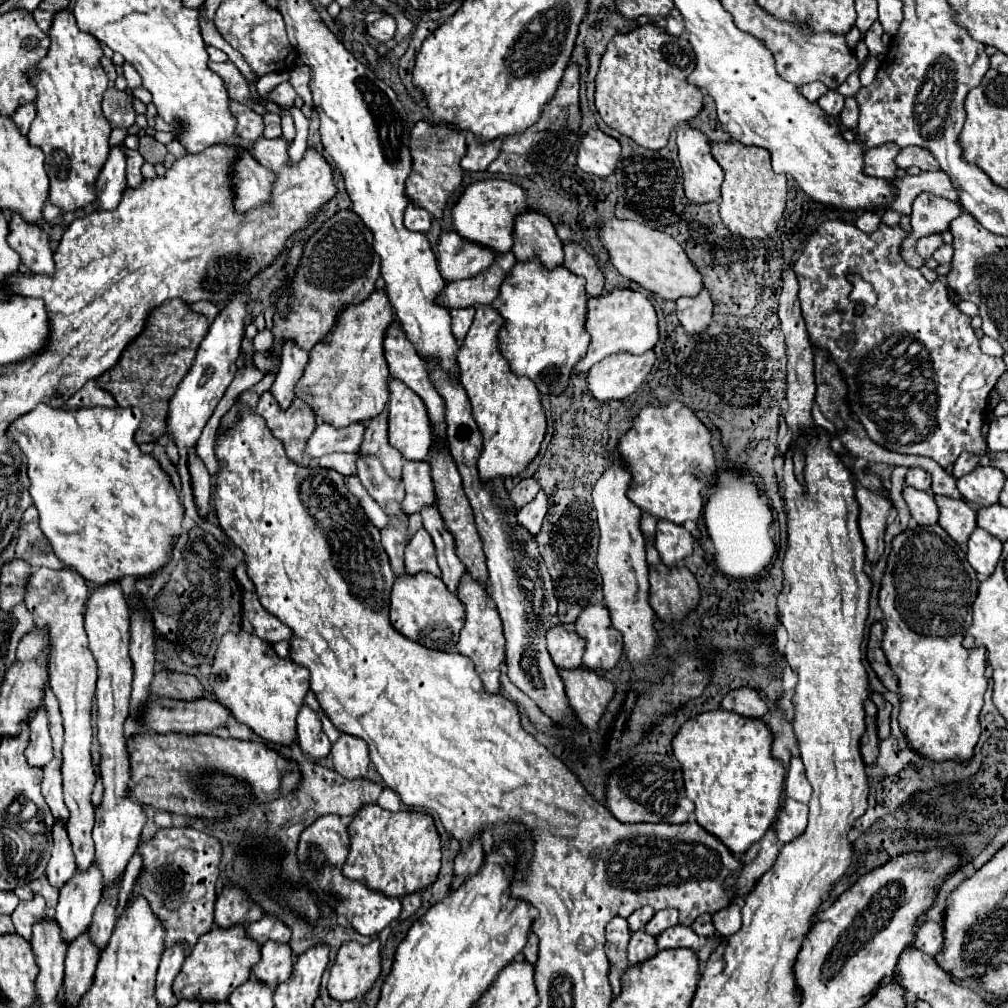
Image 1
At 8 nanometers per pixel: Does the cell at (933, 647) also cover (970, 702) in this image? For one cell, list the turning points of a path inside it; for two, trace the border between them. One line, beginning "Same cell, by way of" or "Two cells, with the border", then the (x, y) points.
Same cell, by way of (943, 680)

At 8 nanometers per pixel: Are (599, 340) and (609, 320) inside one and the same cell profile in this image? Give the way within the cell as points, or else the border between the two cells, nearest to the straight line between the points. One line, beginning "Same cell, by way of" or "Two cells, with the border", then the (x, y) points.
Same cell, by way of (604, 330)

